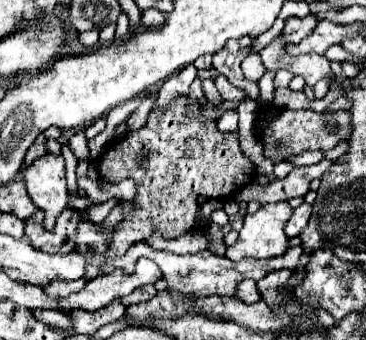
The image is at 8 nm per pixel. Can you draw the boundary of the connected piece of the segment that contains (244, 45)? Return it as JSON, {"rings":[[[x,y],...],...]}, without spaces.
{"rings":[[[243,38],[243,40],[229,40],[221,52],[213,54],[213,68],[223,74],[233,86],[241,88],[245,92],[245,96],[249,100],[255,100],[259,106],[263,106],[265,102],[259,96],[259,88],[257,84],[249,84],[247,78],[243,78],[241,74],[241,62],[247,57],[253,48],[253,40],[255,38]]]}

